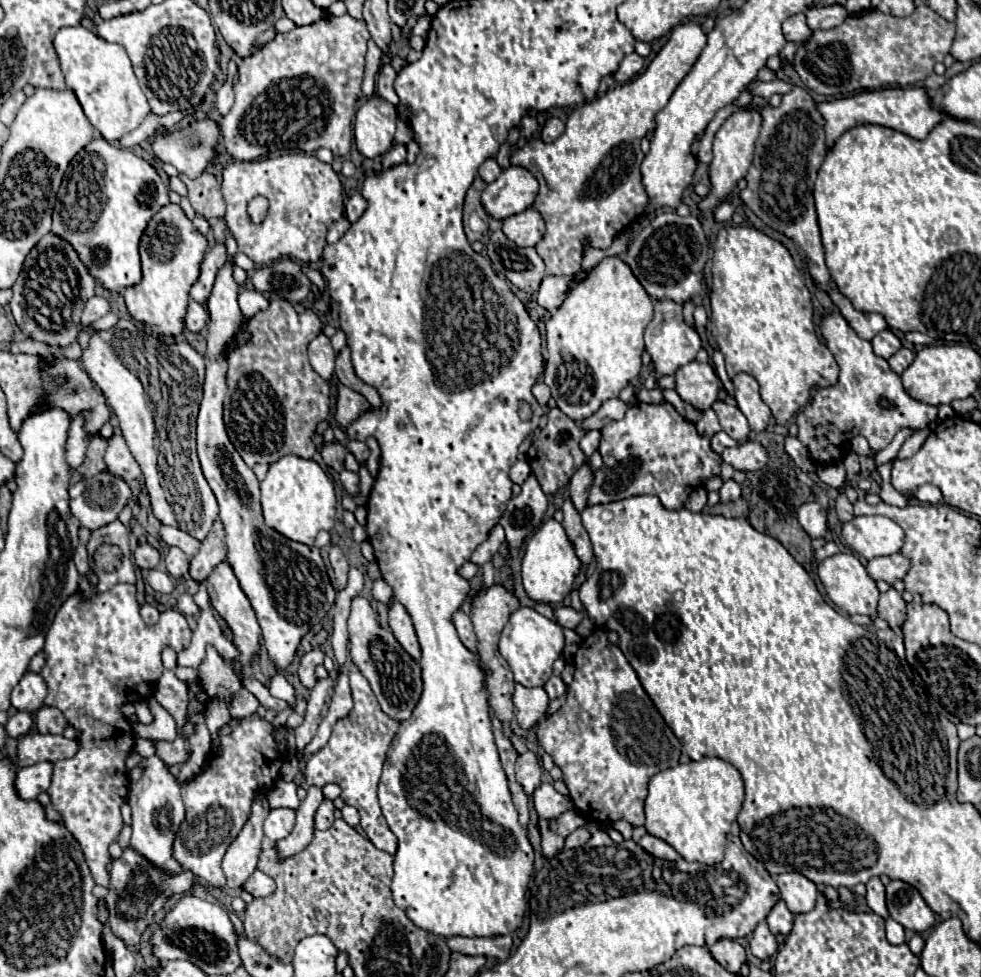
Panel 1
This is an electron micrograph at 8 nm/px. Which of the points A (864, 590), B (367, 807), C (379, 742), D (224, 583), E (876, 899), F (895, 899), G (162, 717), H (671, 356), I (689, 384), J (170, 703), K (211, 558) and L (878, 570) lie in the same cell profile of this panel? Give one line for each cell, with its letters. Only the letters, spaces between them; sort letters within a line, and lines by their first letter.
A
B C
D
E
F
G
H
I
J
K
L

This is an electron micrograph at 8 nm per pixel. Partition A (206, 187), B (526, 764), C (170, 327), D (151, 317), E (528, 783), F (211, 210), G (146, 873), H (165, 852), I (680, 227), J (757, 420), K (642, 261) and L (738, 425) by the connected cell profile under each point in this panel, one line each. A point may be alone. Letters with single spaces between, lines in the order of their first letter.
A F
B E
C D
G
H
I K
J
L

